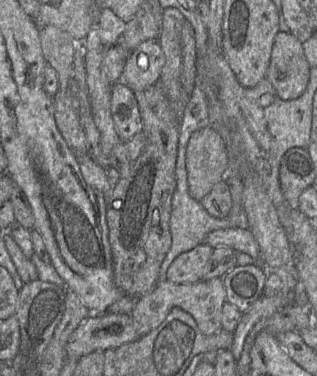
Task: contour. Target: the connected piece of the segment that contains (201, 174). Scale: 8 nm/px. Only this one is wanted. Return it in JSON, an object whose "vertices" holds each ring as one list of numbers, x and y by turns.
{"vertices":[[211,126,192,134,186,149,187,182,191,196,202,201,229,172,229,152]]}

